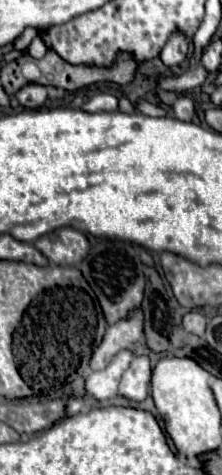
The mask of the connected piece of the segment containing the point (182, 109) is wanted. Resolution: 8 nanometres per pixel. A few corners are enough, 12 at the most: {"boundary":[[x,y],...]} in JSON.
{"boundary":[[179,96],[173,104],[175,118],[189,122],[195,104],[189,96]]}

